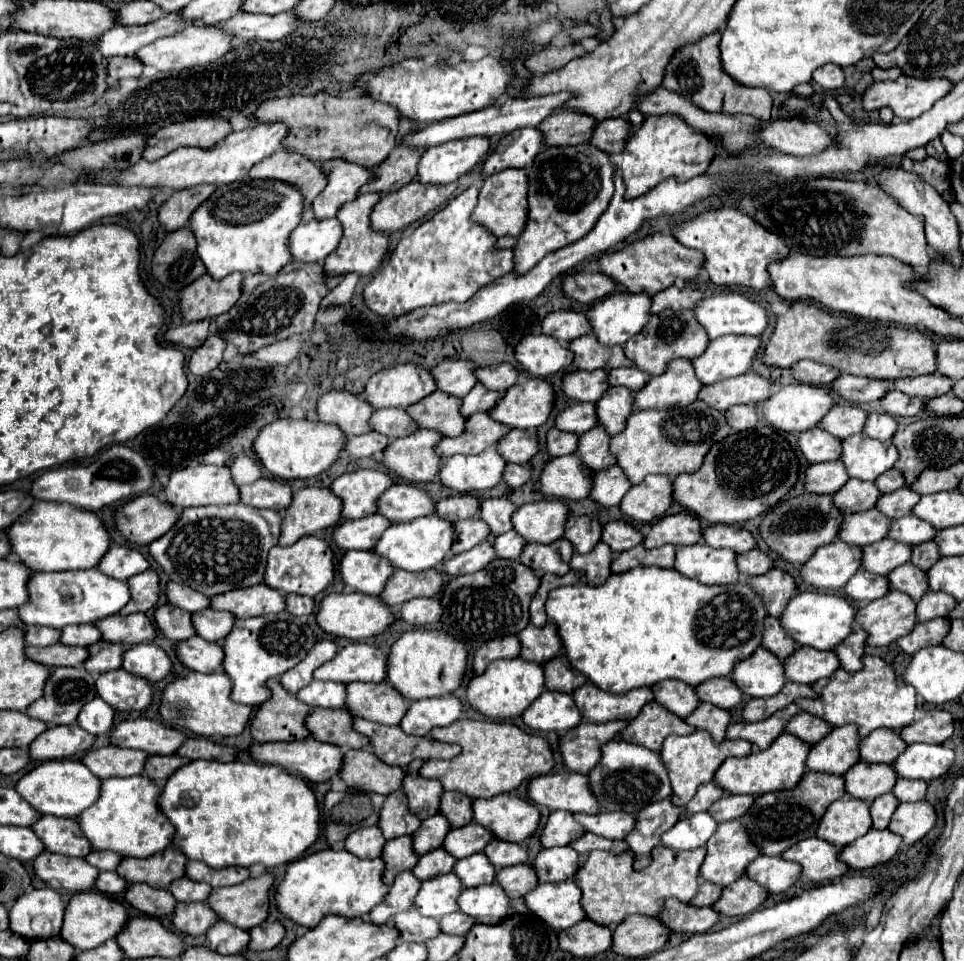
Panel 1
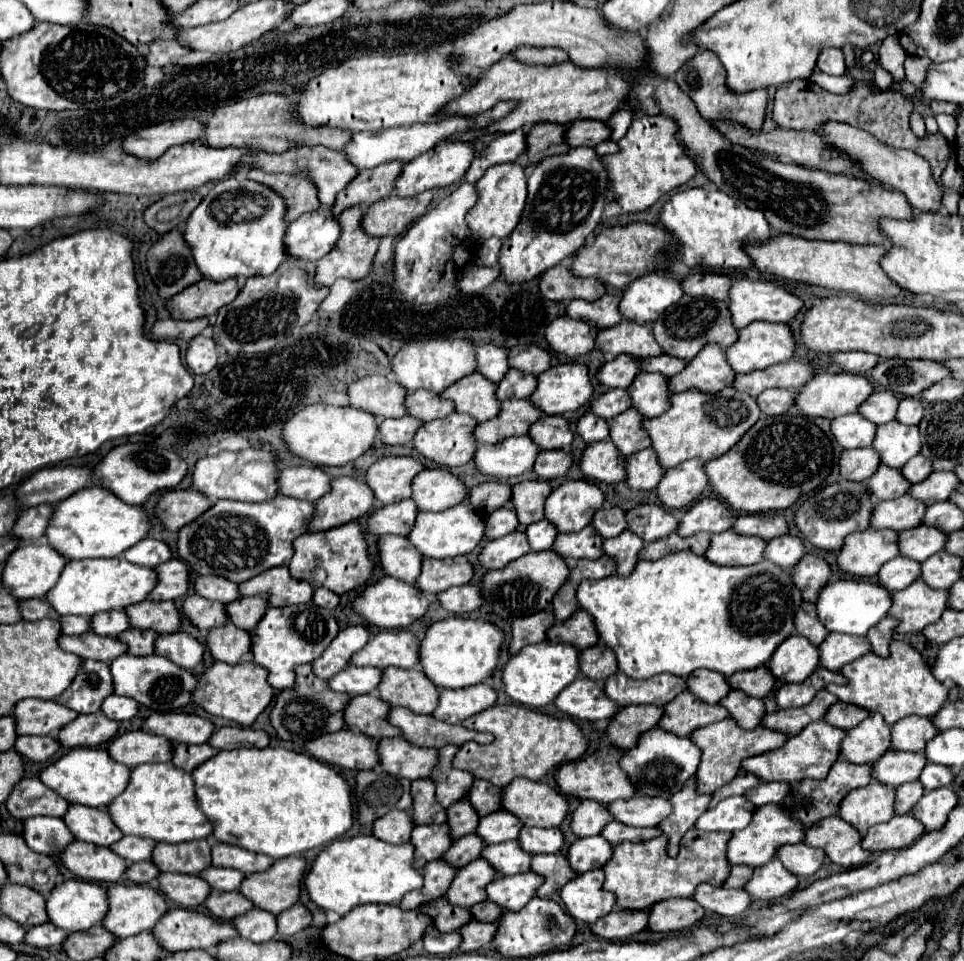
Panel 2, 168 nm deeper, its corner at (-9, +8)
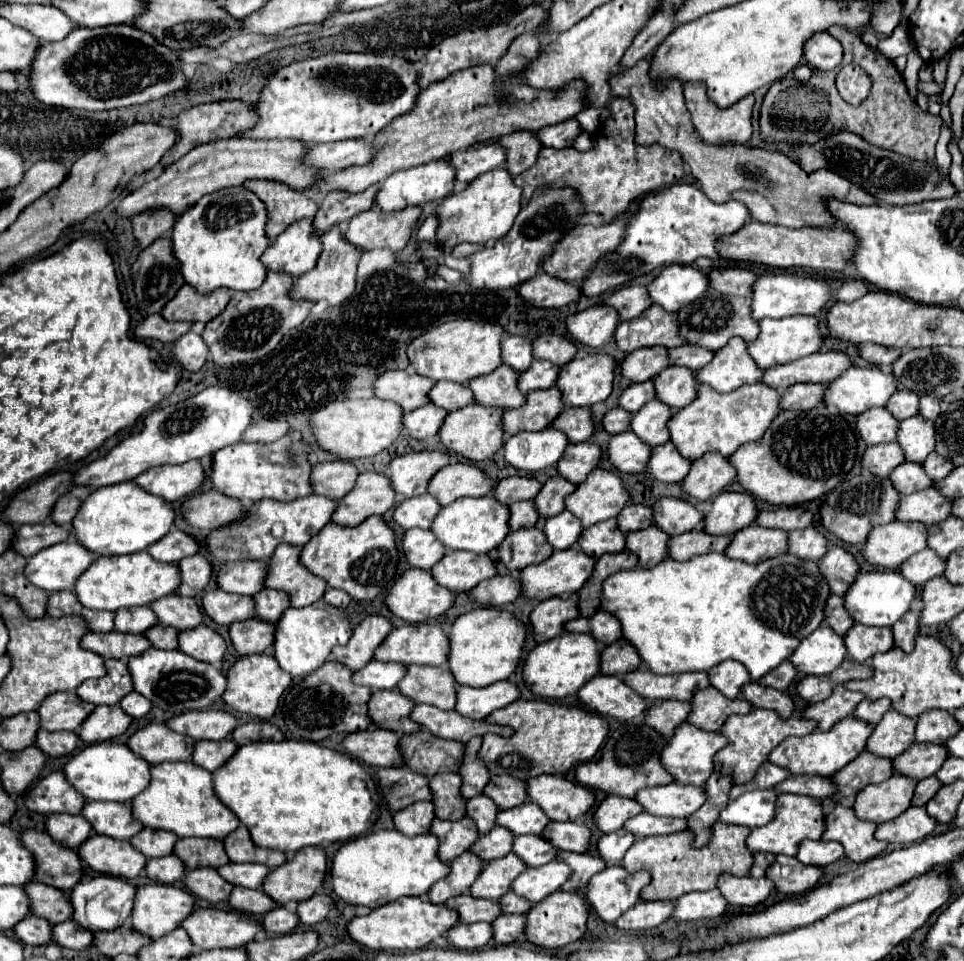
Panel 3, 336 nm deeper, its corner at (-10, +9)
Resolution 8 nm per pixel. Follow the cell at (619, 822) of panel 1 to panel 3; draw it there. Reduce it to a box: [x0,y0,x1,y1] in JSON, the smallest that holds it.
[636,783,706,817]

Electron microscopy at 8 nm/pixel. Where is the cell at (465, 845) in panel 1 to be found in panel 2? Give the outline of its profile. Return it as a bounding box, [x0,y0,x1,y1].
[475,810,521,844]

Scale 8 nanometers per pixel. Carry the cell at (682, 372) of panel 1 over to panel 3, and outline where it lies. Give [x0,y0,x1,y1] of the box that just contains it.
[698,337,764,393]

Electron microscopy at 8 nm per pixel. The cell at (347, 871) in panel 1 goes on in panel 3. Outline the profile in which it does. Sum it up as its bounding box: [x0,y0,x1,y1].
[332,829,450,909]

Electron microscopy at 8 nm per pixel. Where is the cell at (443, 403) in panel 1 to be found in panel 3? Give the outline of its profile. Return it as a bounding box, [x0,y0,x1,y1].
[470,365,526,409]

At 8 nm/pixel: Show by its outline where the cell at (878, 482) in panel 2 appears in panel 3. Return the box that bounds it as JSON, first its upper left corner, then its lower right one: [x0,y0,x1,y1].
[890,463,934,495]

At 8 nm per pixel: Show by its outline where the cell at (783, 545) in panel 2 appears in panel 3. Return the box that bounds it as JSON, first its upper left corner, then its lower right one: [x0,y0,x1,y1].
[788,527,828,561]

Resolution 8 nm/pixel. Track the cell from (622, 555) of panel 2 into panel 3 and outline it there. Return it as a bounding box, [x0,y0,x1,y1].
[626,525,668,567]

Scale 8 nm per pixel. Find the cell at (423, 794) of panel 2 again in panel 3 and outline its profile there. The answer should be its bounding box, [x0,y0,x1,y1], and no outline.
[430,773,466,821]

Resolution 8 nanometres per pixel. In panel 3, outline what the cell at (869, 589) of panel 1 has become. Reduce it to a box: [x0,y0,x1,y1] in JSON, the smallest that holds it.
[900,549,946,587]

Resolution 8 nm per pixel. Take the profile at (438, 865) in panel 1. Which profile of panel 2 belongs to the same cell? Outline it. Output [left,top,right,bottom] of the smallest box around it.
[441,834,485,868]

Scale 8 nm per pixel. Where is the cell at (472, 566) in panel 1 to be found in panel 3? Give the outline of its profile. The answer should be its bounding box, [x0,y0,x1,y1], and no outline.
[498,529,552,575]

